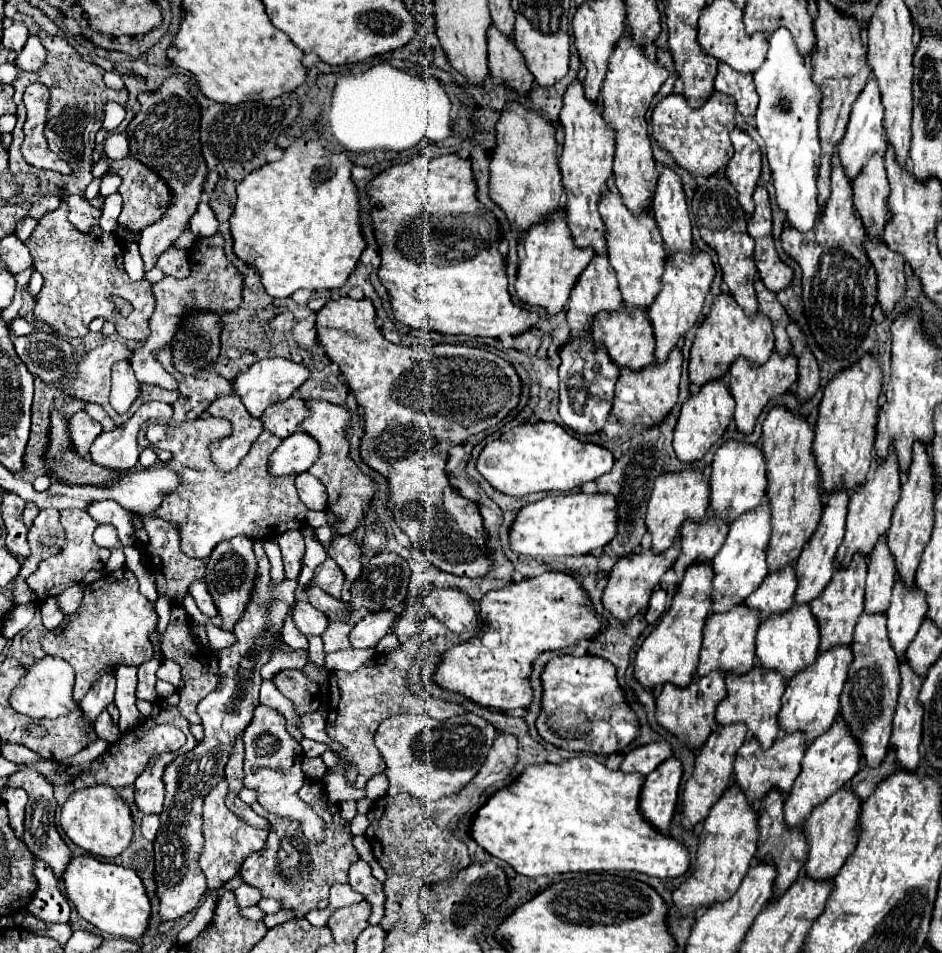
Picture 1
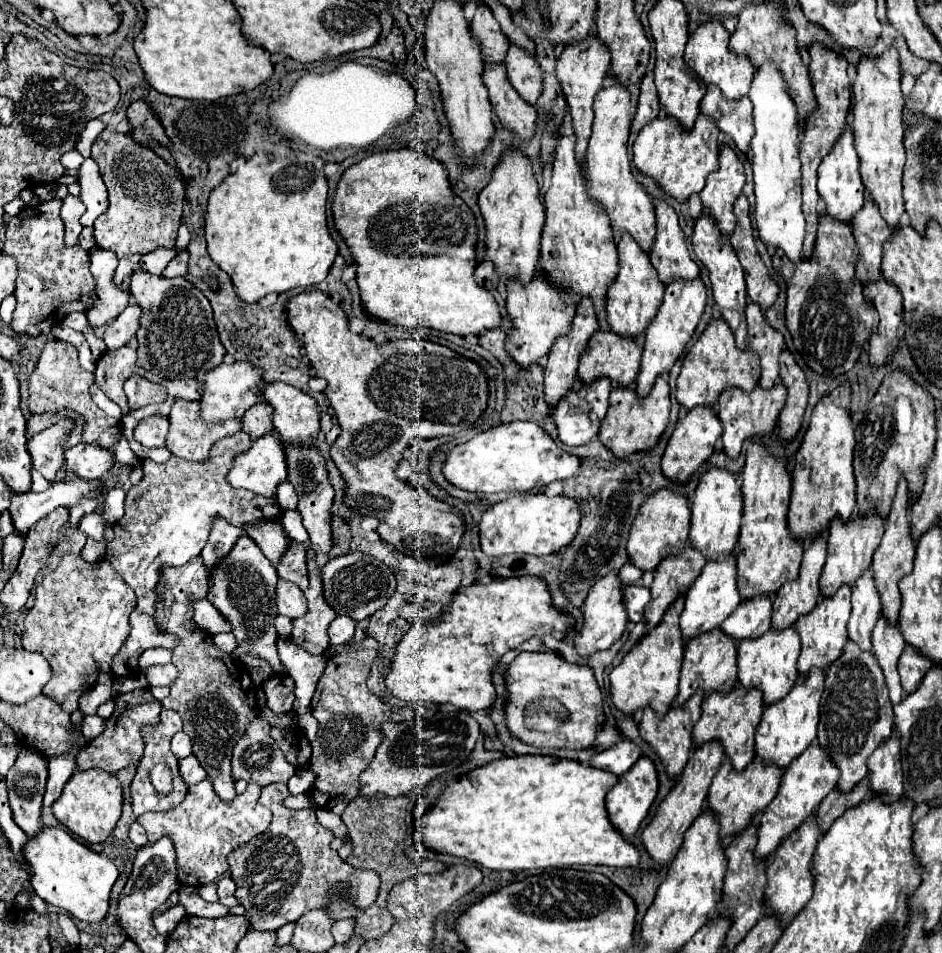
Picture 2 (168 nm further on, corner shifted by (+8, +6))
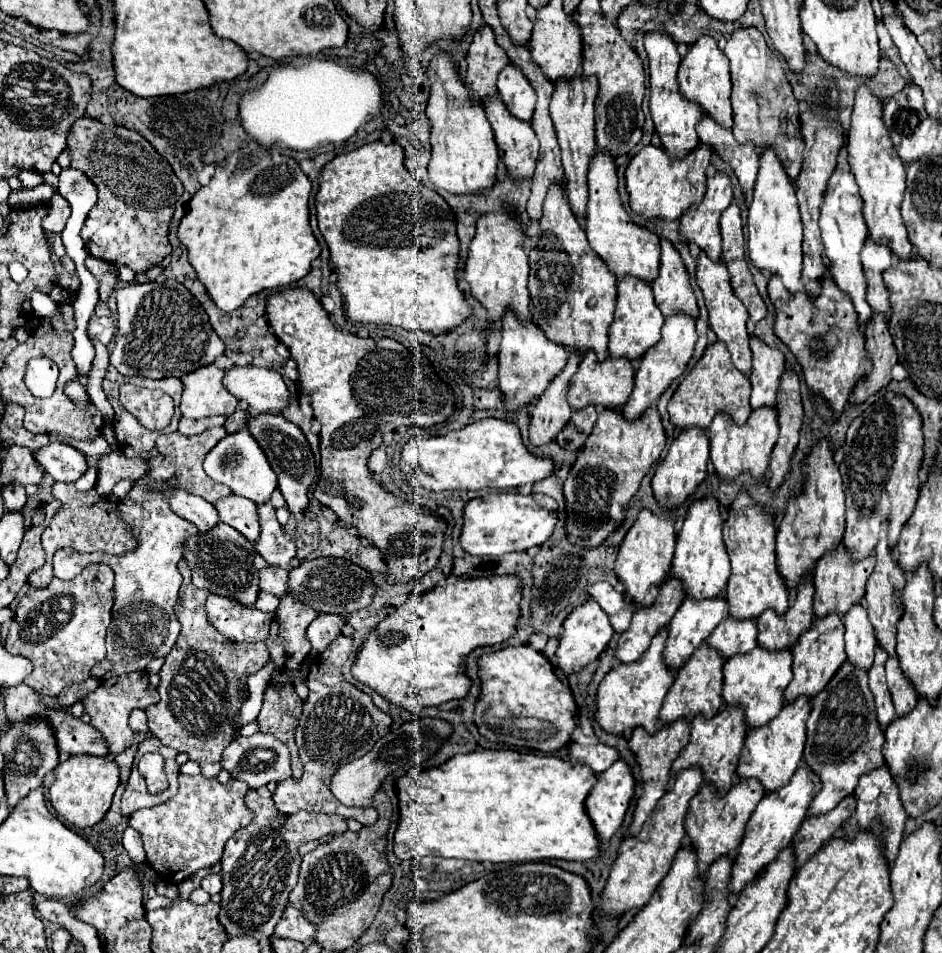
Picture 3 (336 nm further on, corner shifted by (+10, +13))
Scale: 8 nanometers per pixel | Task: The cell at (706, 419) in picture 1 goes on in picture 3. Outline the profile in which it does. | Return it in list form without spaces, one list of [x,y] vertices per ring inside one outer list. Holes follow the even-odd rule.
[[[685,428],[675,436],[665,460],[659,462],[659,466],[655,468],[655,476],[651,480],[653,494],[659,500],[661,508],[675,508],[695,492],[695,488],[707,478],[707,460],[709,460],[709,436],[705,430]]]

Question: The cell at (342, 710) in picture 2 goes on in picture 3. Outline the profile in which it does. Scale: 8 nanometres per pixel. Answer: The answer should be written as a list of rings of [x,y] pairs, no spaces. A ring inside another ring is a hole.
[[[341,634],[333,644],[329,644],[329,648],[323,654],[319,654],[311,662],[307,676],[309,696],[303,704],[303,714],[295,734],[295,742],[299,746],[299,756],[303,760],[305,772],[299,780],[289,778],[277,786],[273,802],[283,814],[293,814],[303,808],[303,810],[353,818],[365,826],[377,820],[377,814],[363,814],[363,810],[343,806],[329,788],[337,768],[367,754],[373,748],[373,744],[389,732],[391,726],[391,718],[373,704],[371,696],[343,678],[341,668],[349,658],[351,648],[353,648],[353,638]]]

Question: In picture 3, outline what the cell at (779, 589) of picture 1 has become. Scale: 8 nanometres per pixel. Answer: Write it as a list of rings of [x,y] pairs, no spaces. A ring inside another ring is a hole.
[[[729,616],[717,624],[705,642],[711,648],[717,648],[723,658],[749,652],[757,646],[757,624],[751,618],[737,620]]]

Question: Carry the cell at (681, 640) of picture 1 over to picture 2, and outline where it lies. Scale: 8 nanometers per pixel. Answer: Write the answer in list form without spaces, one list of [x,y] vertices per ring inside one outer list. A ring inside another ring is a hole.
[[[679,597],[663,617],[663,621],[651,629],[643,639],[623,657],[623,661],[611,671],[611,699],[613,705],[623,715],[633,715],[637,709],[651,707],[659,717],[663,717],[677,695],[679,685],[679,671],[683,663],[683,639],[679,633],[679,615],[683,611],[685,597]]]

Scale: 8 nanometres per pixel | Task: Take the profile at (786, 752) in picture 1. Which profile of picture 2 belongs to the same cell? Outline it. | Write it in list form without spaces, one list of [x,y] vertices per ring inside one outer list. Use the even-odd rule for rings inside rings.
[[[753,759],[751,765],[747,765],[747,769],[741,773],[737,773],[729,761],[725,761],[719,767],[719,771],[713,777],[713,783],[709,787],[709,793],[707,793],[707,809],[717,815],[717,821],[721,827],[719,829],[721,839],[735,835],[735,833],[741,833],[749,823],[753,823],[763,813],[763,809],[777,795],[781,775],[783,773],[779,767],[763,765],[759,759]]]

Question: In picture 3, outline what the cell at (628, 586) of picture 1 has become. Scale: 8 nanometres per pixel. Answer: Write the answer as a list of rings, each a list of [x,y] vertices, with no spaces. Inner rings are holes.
[[[587,600],[585,604],[577,606],[565,620],[563,624],[565,632],[559,640],[559,648],[555,652],[557,656],[557,668],[563,674],[573,674],[579,672],[583,666],[587,666],[591,660],[595,660],[609,644],[613,638],[613,626],[609,622],[609,616],[603,612],[603,608],[595,600]]]

